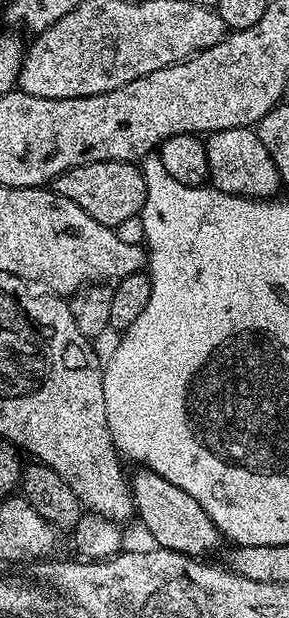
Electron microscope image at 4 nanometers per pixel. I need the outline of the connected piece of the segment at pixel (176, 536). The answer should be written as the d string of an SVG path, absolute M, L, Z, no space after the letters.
M145 468L131 473L130 483L132 485L132 507L135 515L140 516L146 531L152 535L151 543L157 548L174 550L183 556L194 556L204 558L207 552L212 552L219 546L222 533L218 530L215 519L209 516L198 501L190 498L186 490L178 490L174 482L166 482L160 474L154 474Z

